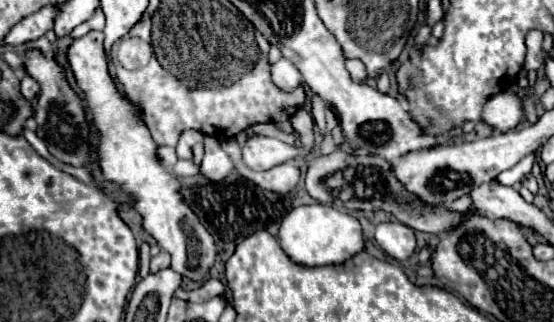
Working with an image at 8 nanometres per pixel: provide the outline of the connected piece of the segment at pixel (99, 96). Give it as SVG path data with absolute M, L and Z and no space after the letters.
M90 31L88 35L74 39L68 47L66 59L74 73L78 89L82 89L86 109L90 111L92 125L98 133L98 167L108 183L118 183L120 189L134 197L134 209L142 217L142 229L150 233L156 243L170 253L172 269L182 277L192 281L202 281L216 259L216 245L212 235L200 225L200 219L188 205L184 205L184 197L180 197L180 179L166 169L156 149L158 145L152 141L150 129L142 119L142 109L138 103L130 101L126 93L116 87L108 71L108 55L104 51L104 33Z

